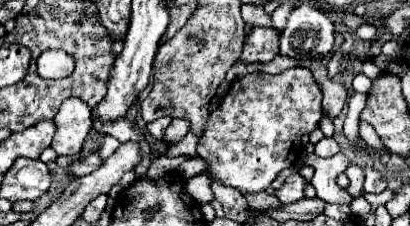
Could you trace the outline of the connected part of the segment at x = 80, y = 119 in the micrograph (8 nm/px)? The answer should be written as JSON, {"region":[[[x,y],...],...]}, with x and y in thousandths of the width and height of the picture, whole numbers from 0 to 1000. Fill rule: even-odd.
{"region":[[[190,434],[156,442],[132,513],[137,593],[127,655],[141,681],[190,681],[220,584],[220,478]]]}

